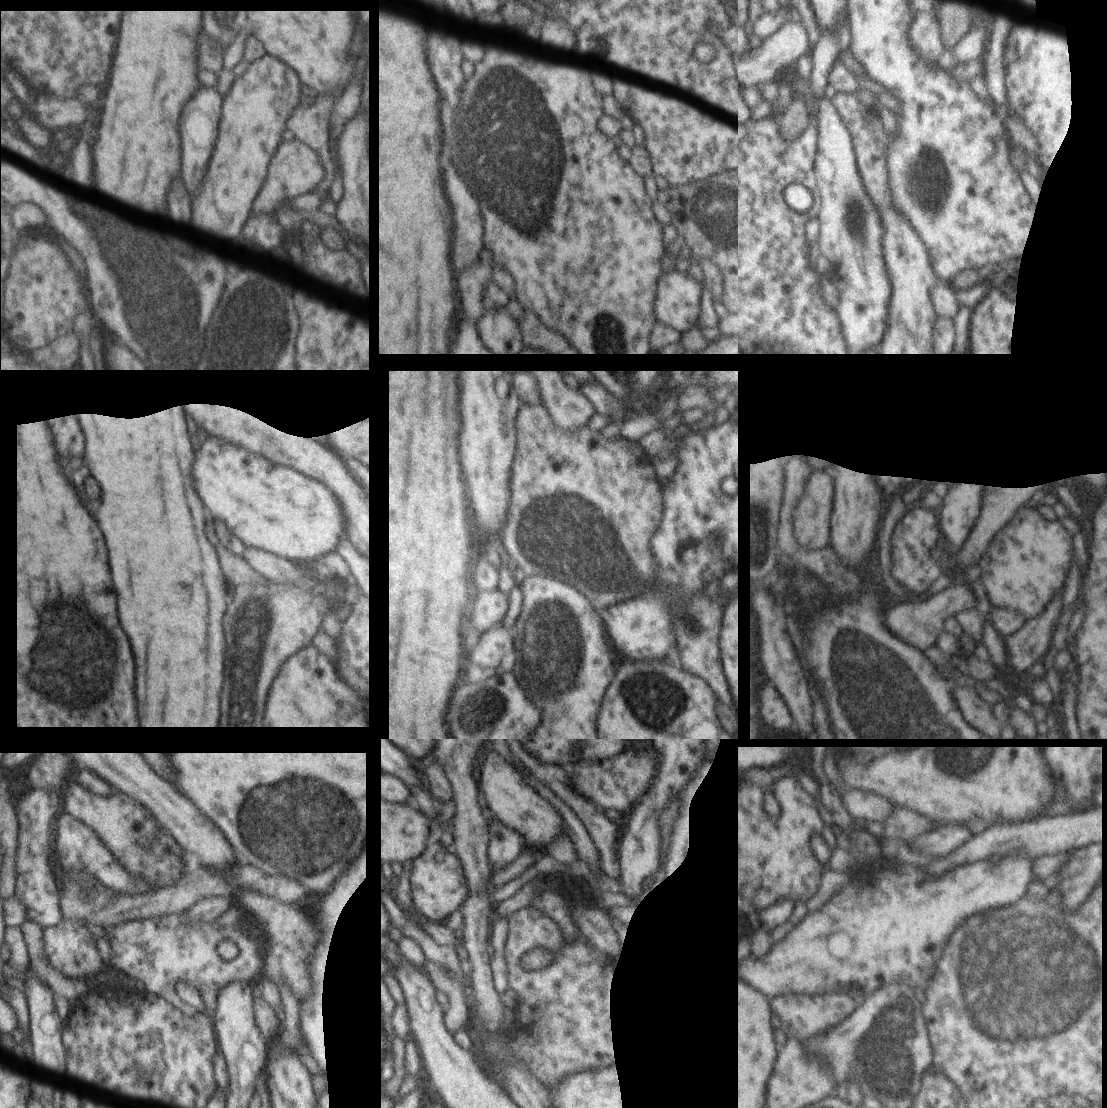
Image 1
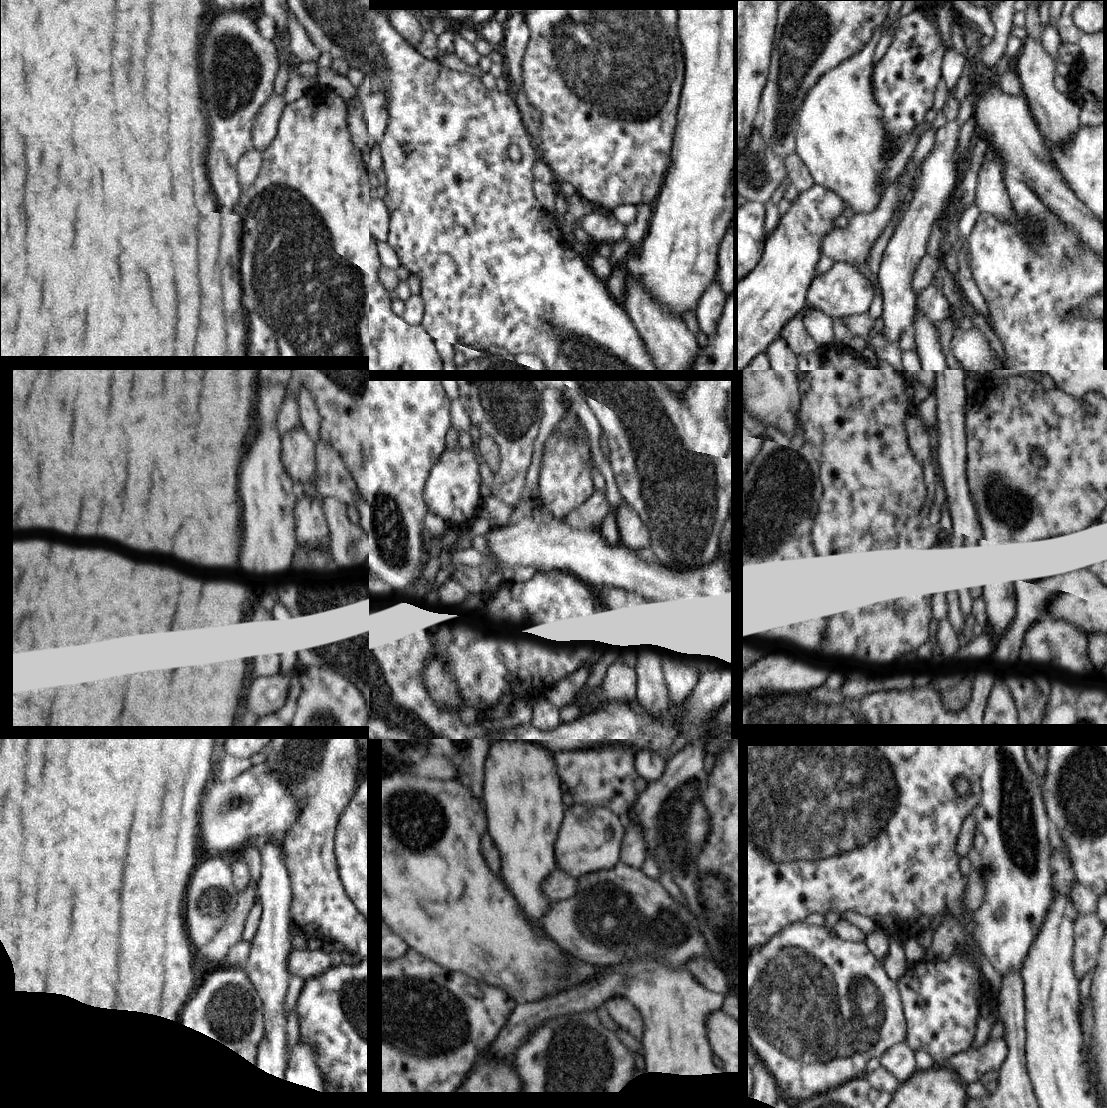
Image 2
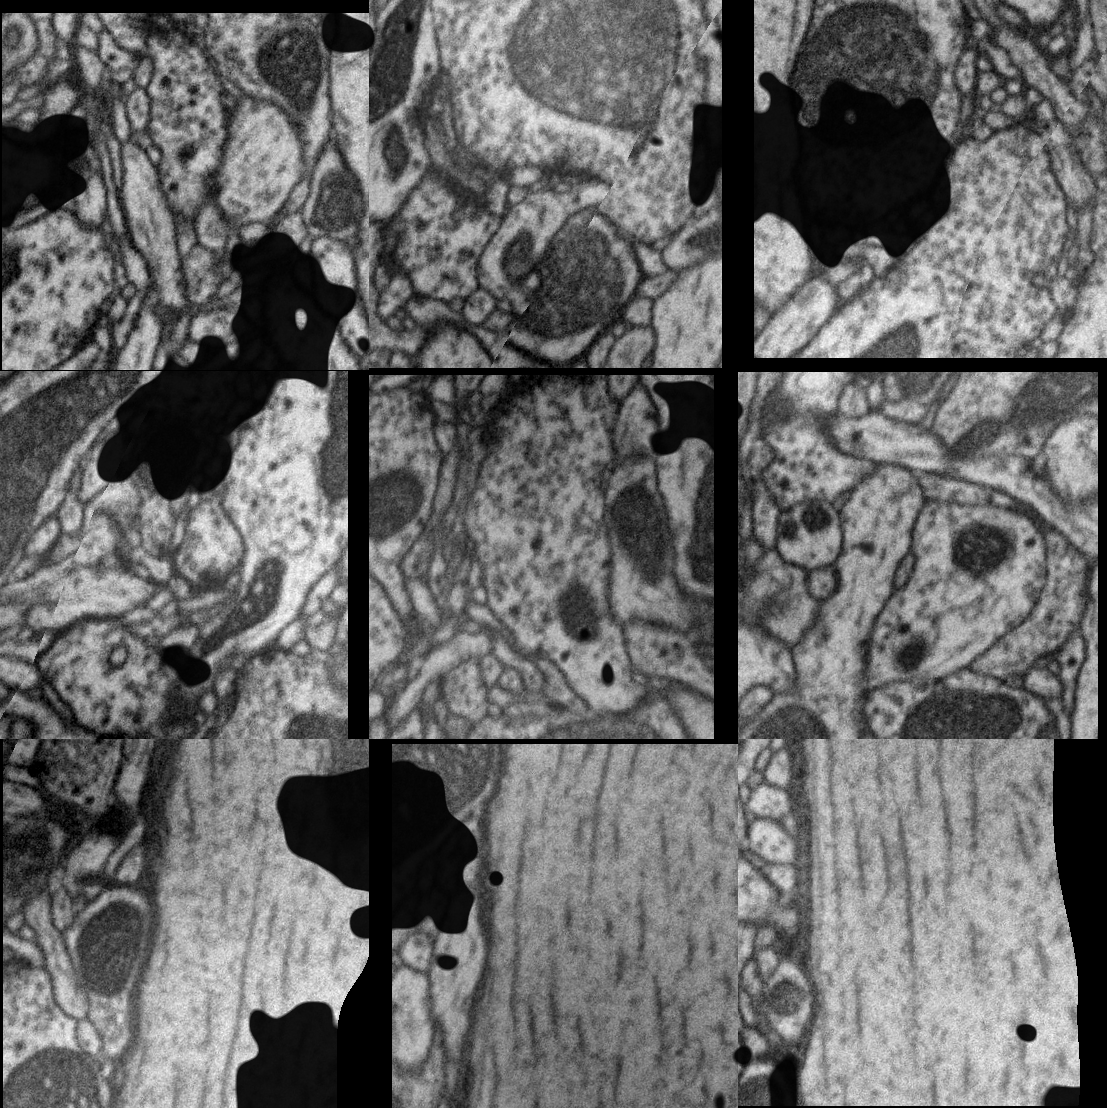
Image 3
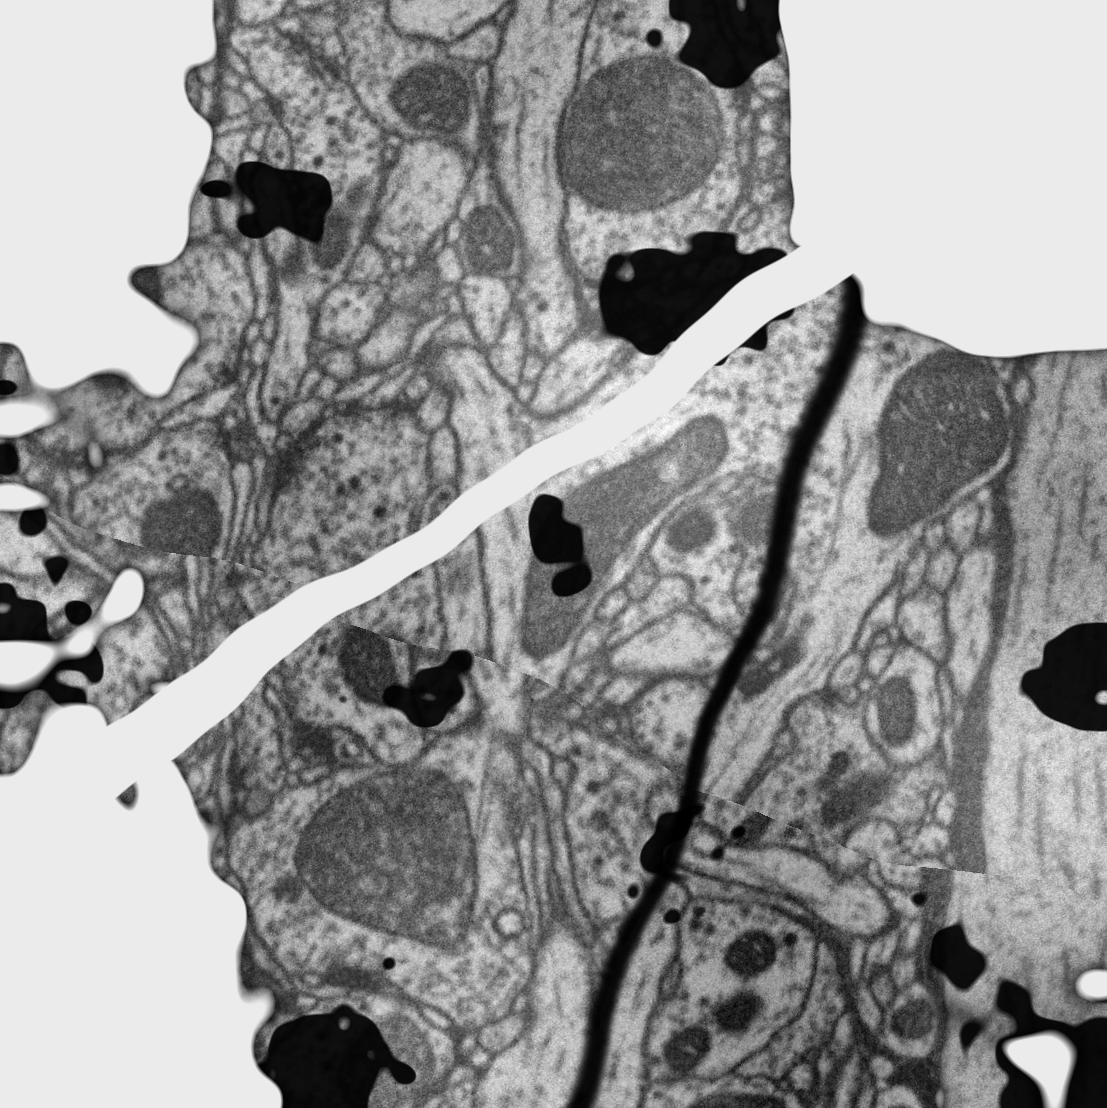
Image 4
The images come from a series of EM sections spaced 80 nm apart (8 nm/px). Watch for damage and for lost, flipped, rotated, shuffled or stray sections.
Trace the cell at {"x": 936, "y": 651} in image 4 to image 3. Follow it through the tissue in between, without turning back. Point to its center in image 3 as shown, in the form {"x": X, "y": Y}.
{"x": 415, "y": 950}

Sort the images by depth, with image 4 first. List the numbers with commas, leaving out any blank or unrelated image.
4, 3, 2, 1

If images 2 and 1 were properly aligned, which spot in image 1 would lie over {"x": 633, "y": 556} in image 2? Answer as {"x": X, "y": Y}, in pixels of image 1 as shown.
{"x": 851, "y": 752}

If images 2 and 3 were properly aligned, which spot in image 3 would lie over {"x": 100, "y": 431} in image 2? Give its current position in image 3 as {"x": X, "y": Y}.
{"x": 628, "y": 931}

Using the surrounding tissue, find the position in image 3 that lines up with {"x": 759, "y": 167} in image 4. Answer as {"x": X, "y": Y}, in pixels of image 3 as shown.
{"x": 980, "y": 105}

